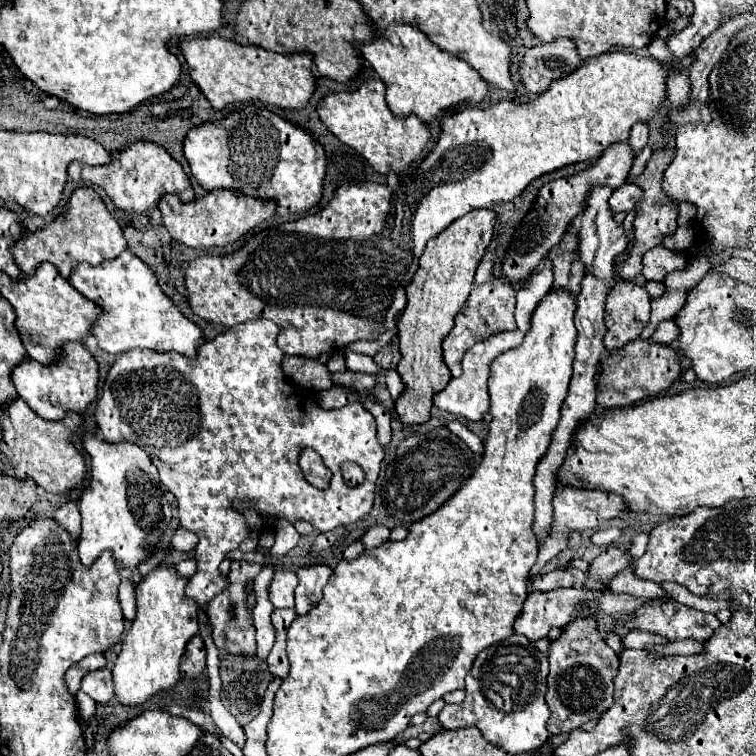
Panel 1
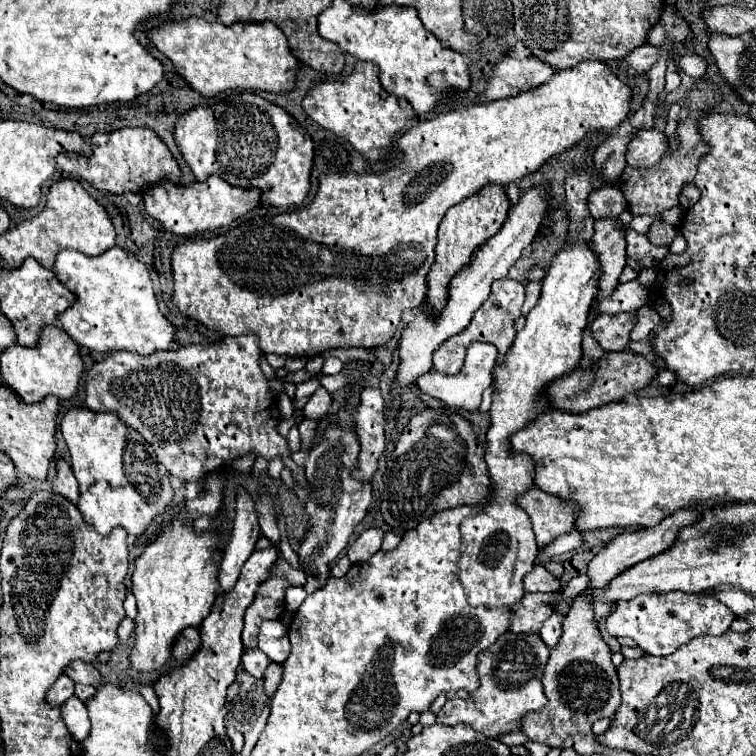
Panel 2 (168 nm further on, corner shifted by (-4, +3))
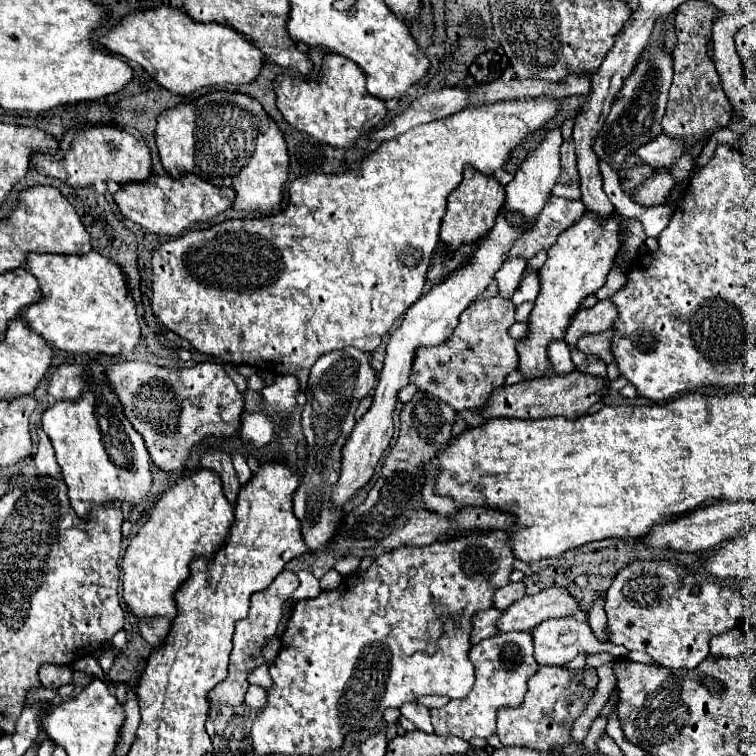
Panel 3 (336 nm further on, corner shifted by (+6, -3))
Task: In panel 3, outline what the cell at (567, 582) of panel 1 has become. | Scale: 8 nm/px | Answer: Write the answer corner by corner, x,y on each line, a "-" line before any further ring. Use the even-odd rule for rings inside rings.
519,581
519,583
509,583
509,585
501,587
501,589
497,589
493,607
499,609
499,611
505,611
511,603
515,603
515,601
521,599
521,597
525,597
525,583
523,583
523,581

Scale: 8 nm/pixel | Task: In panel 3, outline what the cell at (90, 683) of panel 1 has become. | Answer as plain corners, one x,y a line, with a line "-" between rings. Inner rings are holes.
49,663
49,665
41,665
41,669
39,669
39,681
47,689
59,689
61,685
71,683
71,675
73,675
73,671
67,665
63,667
63,665

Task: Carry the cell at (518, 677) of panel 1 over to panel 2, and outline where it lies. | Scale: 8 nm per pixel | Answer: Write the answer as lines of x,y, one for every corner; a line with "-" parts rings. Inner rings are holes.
503,633
491,647
479,653
477,675
481,685
467,699
449,699
437,713
437,723
459,725
469,723
485,737
499,739
511,731
521,731
523,715
539,711
547,705
543,693
543,671
549,659
549,649
535,633

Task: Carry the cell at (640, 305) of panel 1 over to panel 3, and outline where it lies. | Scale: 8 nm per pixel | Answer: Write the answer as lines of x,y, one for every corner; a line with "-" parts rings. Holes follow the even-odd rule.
573,347
571,349
571,361
575,365
575,371
579,371
579,373
589,373
589,375
595,375
595,377
605,377
607,365
597,355
583,355
577,347

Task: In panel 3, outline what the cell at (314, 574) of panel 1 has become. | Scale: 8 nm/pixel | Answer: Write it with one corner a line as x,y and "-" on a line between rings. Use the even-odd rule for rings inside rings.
355,347
325,353
311,369
305,387
307,403
303,405
301,413
301,427
307,439
309,463
303,473
301,485
293,495
295,517
301,521
303,539
311,549
325,549
335,529
341,525
341,513
329,509
329,495
341,471
341,447
353,431
357,405
375,387
375,377
377,373
371,367
371,353
365,353

